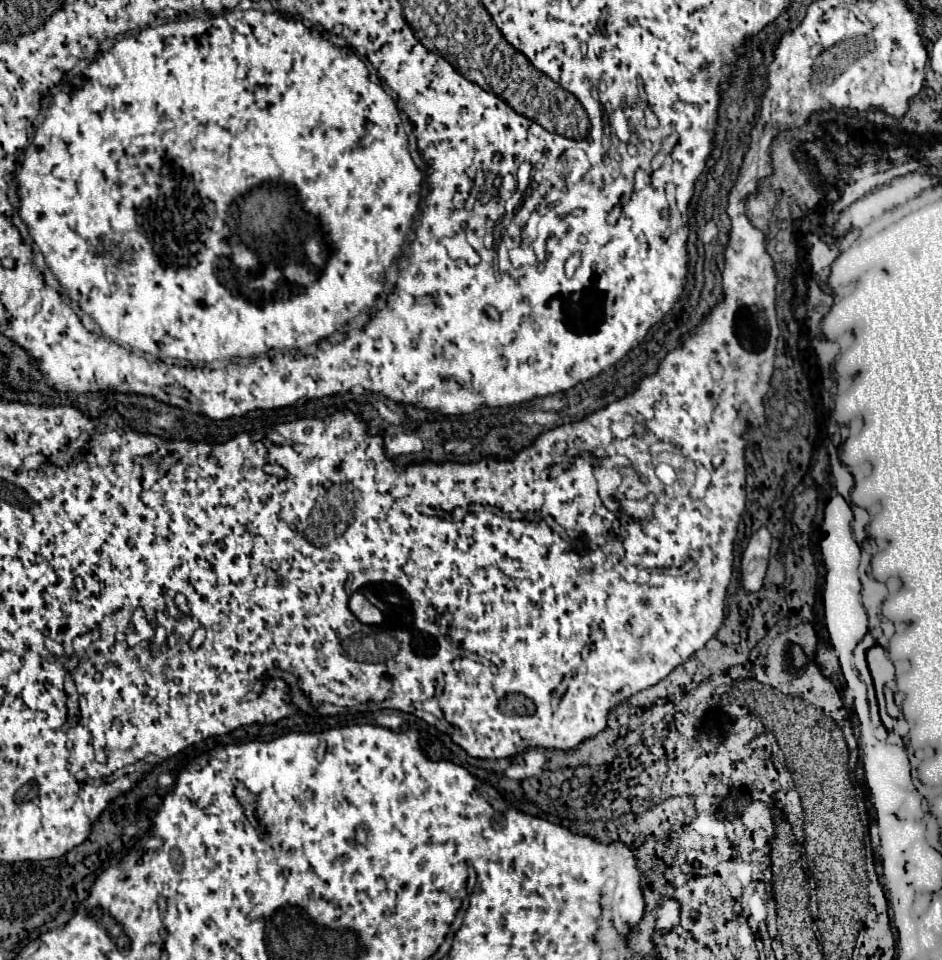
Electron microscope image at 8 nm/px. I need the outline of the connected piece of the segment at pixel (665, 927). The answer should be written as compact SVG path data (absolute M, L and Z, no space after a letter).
M662 900L662 904L656 908L656 932L668 934L672 932L680 922L682 906L678 900Z

